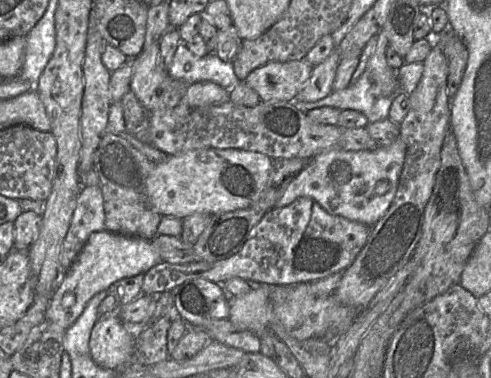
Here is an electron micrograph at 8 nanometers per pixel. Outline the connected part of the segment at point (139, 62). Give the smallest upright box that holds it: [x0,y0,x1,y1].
[130,42,190,113]

